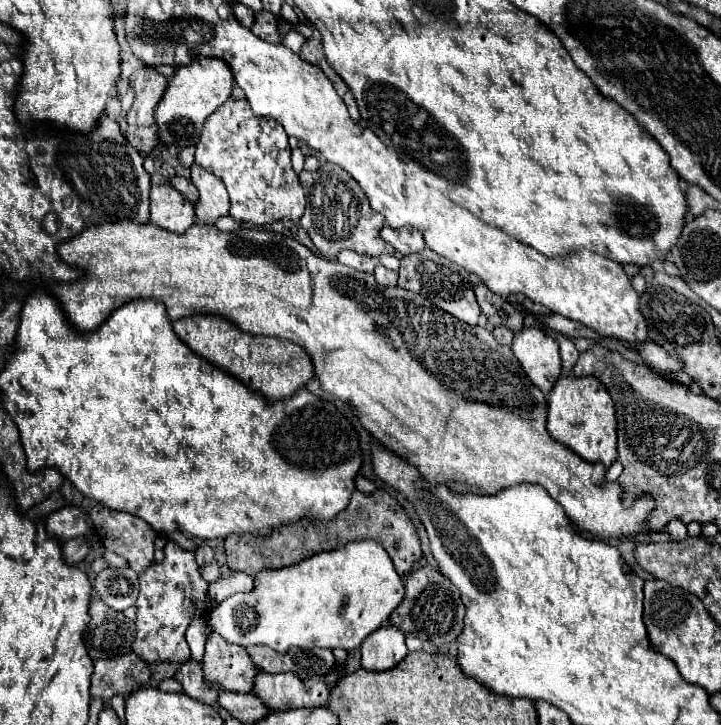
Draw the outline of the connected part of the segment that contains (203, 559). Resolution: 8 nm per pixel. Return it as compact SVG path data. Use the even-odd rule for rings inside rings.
M199 544L197 550L195 550L195 558L197 558L199 566L205 566L205 564L209 564L213 560L213 550L207 544Z

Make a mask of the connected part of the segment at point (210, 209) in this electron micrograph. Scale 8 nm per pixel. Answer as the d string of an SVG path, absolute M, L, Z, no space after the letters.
M193 164L189 170L191 170L191 180L201 194L199 202L195 204L197 222L213 224L215 218L229 214L229 194L225 190L225 184L197 164Z

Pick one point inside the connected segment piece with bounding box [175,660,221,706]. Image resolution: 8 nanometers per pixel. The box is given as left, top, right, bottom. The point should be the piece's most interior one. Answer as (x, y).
(190, 674)

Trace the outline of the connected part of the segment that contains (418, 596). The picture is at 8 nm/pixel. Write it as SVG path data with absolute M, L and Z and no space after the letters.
M421 566L405 576L405 590L407 596L401 606L391 614L389 622L397 626L405 634L415 634L417 638L429 640L437 648L449 648L463 630L465 606L461 602L459 590L445 578L439 568Z

